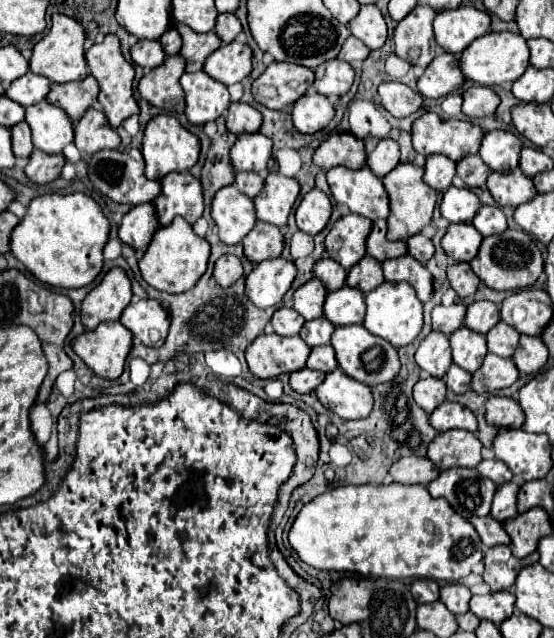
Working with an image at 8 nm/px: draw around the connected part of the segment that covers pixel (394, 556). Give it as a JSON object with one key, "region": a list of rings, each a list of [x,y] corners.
{"region":[[[342,485],[330,489],[304,505],[288,533],[288,539],[306,565],[324,571],[360,573],[364,577],[410,577],[456,583],[470,573],[472,565],[482,561],[482,543],[470,521],[460,517],[446,499],[430,497],[424,485]]]}

